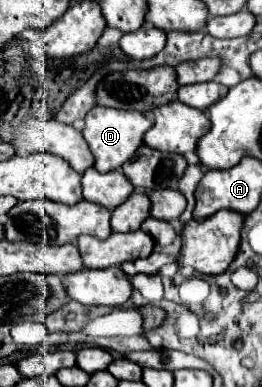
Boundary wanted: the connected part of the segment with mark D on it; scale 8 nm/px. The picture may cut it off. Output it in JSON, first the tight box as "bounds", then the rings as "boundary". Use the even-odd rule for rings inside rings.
{"bounds":[83,107,151,173],"boundary":[[[93,107],[85,115],[85,129],[83,137],[95,157],[93,167],[99,173],[113,171],[121,167],[125,161],[129,161],[139,145],[143,143],[143,133],[151,127],[151,119],[139,111],[125,111],[125,109],[109,109],[109,107]]]}

